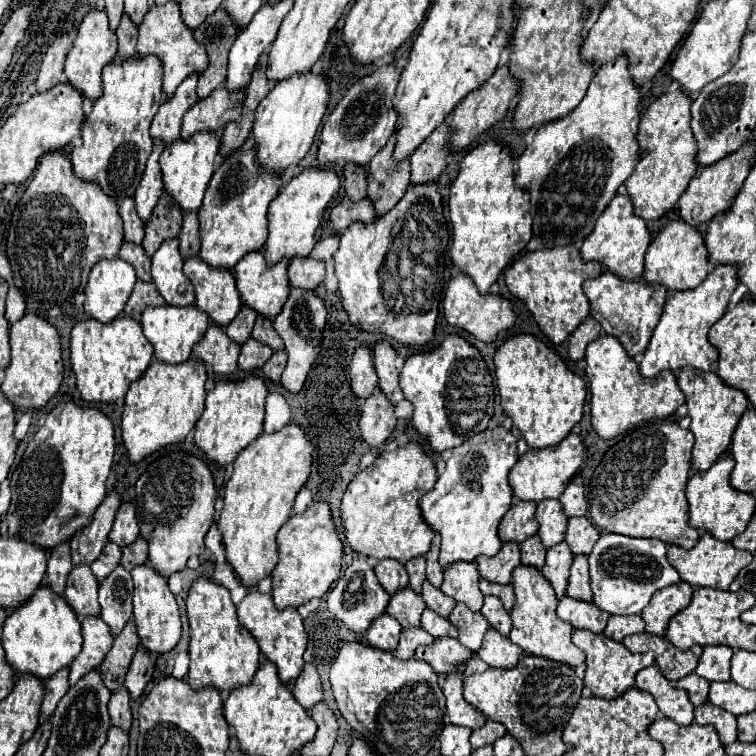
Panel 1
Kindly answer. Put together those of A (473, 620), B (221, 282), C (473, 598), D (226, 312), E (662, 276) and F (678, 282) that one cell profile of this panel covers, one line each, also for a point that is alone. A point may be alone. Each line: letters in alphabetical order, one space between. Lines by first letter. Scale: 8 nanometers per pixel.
A
B D
C
E F

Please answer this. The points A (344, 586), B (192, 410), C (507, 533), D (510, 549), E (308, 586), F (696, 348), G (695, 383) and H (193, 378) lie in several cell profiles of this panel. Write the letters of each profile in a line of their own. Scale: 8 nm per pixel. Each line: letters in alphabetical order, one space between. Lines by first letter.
A
B H
C
D
E
F
G

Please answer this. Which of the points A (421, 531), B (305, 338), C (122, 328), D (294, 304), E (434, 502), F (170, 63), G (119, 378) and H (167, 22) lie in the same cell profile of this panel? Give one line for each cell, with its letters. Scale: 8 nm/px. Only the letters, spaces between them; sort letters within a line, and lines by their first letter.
A
B D
C G
E
F H

